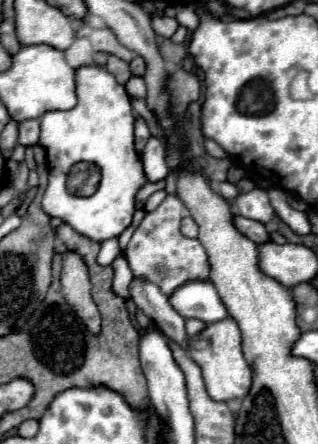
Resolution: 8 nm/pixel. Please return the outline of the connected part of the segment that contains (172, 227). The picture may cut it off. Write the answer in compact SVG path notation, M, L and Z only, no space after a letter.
M166 196L154 212L144 216L126 248L126 258L134 278L156 284L166 296L170 296L182 284L210 280L210 264L204 246L198 240L190 240L180 232L180 222L186 214L188 210L178 200L178 196Z

